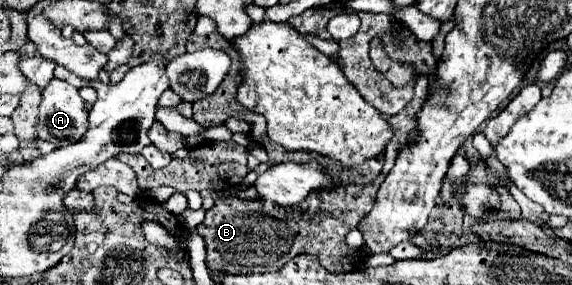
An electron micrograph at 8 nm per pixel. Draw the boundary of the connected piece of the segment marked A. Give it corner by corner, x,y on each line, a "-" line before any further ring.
53,77
41,91
39,139
51,141
57,147
79,141
87,129
83,105
85,101
73,85

